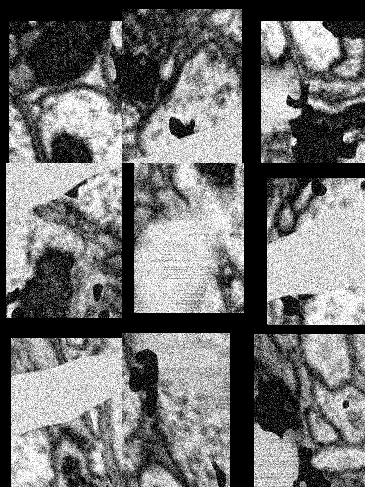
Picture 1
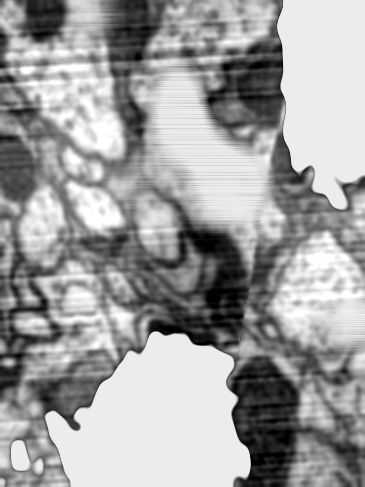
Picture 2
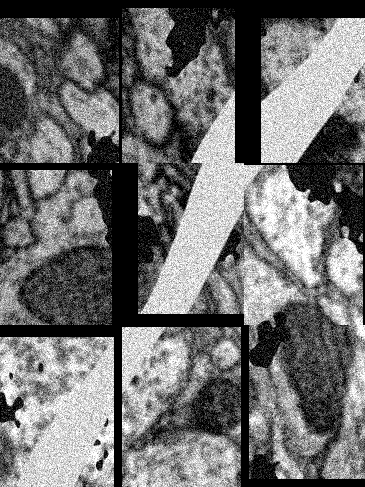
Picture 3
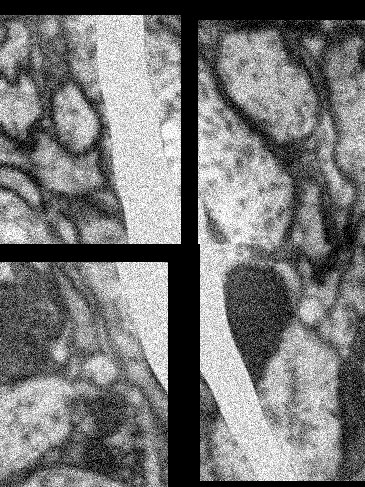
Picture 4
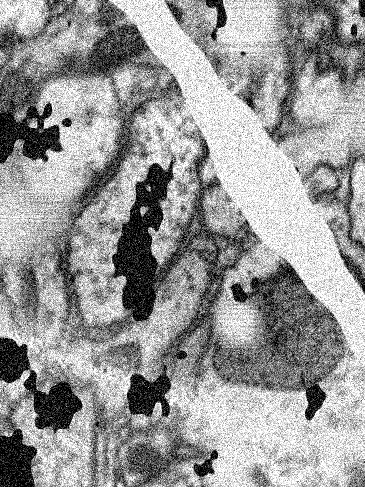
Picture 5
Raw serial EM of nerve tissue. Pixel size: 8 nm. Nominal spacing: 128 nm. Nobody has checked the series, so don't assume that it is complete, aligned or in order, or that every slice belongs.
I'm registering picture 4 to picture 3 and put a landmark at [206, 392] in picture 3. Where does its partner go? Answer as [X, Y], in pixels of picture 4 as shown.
[82, 439]

